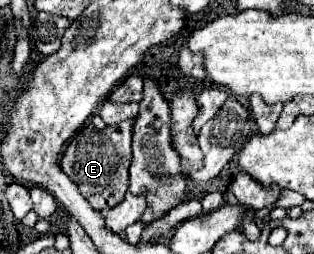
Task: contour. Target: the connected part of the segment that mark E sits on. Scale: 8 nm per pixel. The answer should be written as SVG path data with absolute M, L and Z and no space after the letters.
M121 121L117 125L105 127L103 131L95 129L91 123L79 129L79 133L69 141L63 157L63 173L79 187L83 197L91 203L93 209L115 207L123 201L129 187L129 163L131 163L131 125L133 121Z

